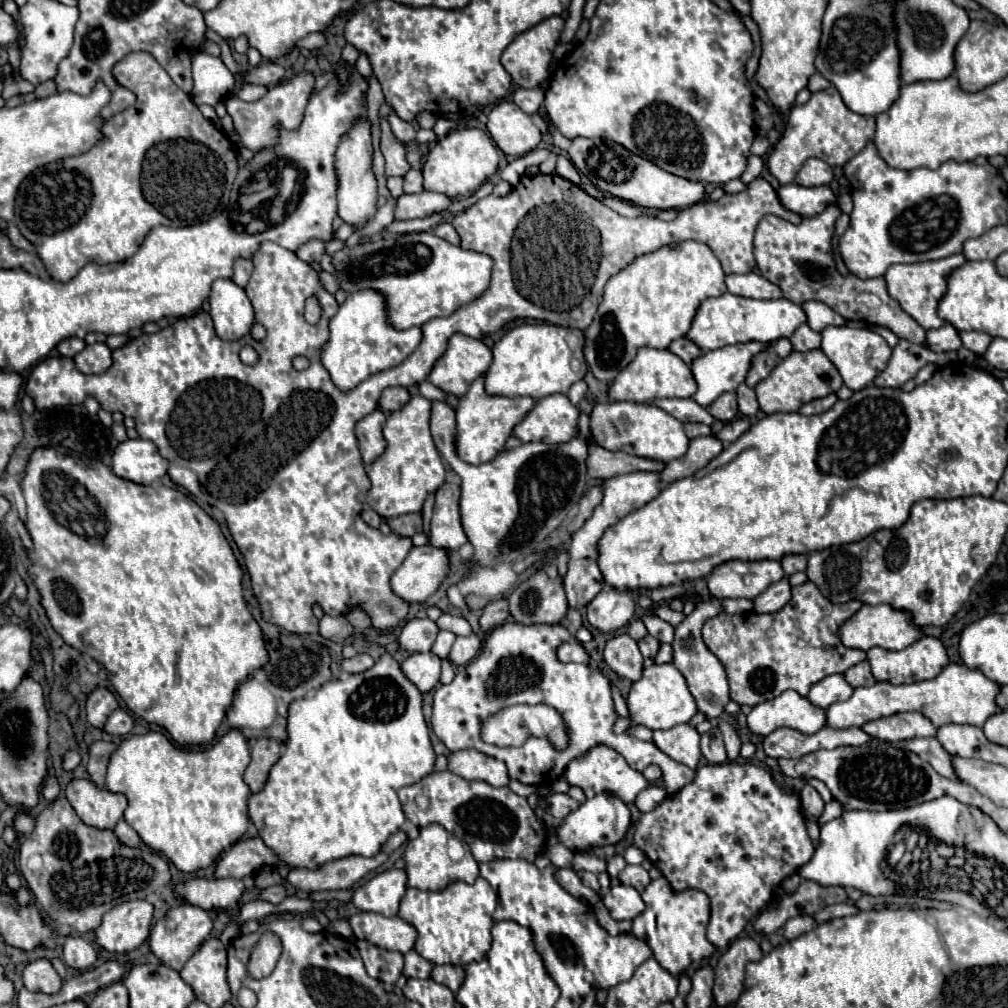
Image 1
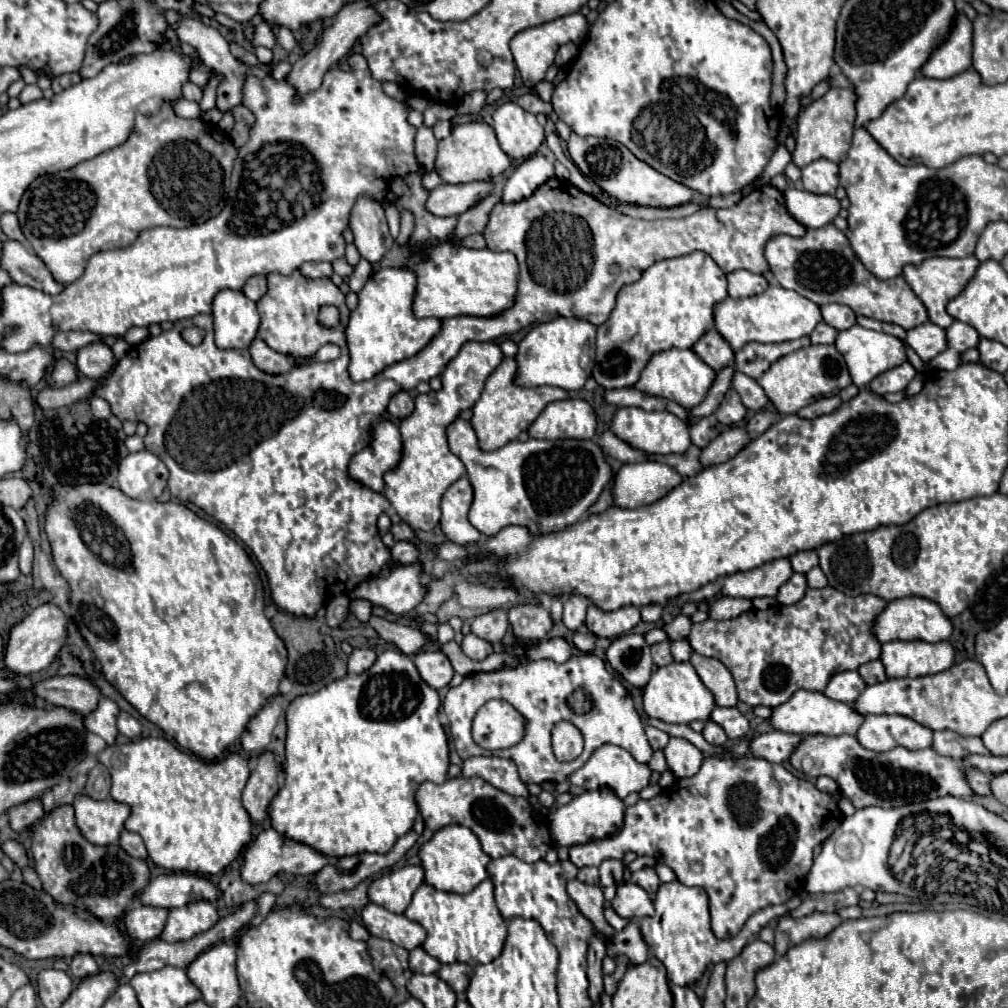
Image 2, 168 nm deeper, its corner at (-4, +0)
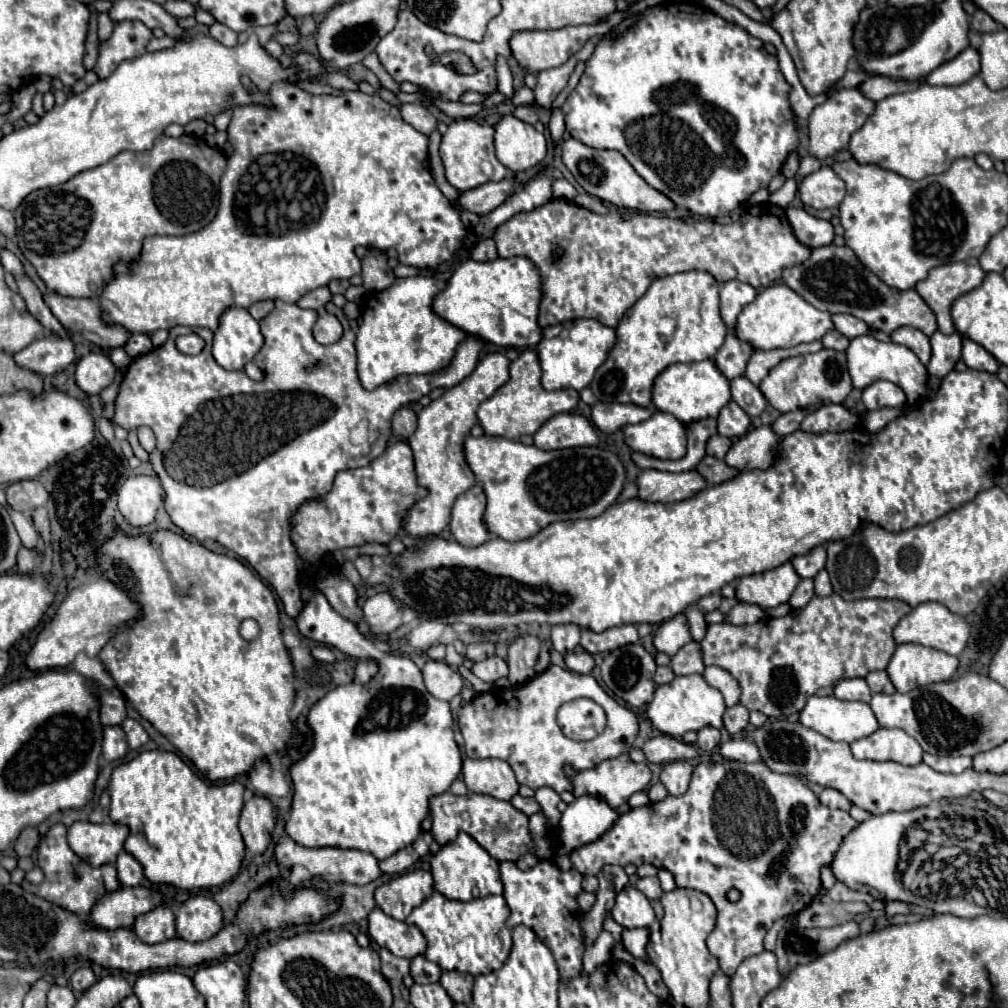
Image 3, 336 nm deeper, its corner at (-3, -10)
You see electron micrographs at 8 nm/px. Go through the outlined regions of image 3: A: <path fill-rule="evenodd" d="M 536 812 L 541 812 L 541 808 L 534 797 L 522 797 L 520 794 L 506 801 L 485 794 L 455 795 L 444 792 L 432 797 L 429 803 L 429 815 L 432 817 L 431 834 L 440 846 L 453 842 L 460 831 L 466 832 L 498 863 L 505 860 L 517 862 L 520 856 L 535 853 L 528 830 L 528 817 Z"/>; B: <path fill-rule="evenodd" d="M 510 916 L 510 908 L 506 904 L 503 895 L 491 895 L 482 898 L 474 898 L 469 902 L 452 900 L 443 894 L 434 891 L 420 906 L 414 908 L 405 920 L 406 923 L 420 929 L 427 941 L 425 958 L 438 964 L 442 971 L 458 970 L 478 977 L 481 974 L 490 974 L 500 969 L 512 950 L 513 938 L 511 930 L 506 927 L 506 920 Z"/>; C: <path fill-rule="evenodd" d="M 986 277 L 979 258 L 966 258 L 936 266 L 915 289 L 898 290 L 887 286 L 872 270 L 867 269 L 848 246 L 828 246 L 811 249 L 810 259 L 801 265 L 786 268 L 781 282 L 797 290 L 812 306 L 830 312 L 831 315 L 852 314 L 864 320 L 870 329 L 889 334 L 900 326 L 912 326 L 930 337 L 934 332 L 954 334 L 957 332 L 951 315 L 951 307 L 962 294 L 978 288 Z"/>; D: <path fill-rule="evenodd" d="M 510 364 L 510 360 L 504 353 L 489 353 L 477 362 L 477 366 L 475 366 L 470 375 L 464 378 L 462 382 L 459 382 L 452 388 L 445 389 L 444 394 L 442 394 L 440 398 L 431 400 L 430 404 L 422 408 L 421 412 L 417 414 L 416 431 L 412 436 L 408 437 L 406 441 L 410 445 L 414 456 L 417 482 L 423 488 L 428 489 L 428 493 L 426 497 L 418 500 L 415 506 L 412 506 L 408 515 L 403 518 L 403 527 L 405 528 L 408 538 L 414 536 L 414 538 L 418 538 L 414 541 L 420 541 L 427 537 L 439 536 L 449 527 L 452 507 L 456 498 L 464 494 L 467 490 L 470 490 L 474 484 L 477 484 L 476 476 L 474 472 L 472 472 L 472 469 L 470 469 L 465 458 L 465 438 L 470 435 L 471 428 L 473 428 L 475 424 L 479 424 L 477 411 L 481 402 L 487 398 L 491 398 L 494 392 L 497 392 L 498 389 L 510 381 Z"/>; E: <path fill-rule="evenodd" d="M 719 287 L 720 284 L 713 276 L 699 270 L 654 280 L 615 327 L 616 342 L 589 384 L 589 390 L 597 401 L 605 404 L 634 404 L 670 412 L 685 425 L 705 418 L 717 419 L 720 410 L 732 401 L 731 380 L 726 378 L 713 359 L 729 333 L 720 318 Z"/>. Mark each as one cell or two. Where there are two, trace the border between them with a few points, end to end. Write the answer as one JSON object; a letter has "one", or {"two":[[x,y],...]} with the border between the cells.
{"A":{"two":[[509,800],[517,809],[528,816]]},"B":"one","C":{"two":[[915,288],[932,310],[936,319],[937,330]]},"D":"one","E":{"two":[[712,359],[699,359],[697,361],[670,364],[653,382],[651,391],[653,407]]}}

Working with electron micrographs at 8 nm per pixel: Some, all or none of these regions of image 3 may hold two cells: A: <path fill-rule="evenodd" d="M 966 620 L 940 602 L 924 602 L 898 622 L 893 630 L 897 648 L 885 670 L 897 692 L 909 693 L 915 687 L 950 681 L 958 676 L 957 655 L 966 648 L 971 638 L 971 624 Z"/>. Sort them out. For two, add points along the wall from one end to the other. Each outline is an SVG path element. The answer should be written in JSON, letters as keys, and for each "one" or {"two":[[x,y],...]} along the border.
{"A":{"two":[[897,644],[912,641],[936,649],[942,649],[956,656]]}}

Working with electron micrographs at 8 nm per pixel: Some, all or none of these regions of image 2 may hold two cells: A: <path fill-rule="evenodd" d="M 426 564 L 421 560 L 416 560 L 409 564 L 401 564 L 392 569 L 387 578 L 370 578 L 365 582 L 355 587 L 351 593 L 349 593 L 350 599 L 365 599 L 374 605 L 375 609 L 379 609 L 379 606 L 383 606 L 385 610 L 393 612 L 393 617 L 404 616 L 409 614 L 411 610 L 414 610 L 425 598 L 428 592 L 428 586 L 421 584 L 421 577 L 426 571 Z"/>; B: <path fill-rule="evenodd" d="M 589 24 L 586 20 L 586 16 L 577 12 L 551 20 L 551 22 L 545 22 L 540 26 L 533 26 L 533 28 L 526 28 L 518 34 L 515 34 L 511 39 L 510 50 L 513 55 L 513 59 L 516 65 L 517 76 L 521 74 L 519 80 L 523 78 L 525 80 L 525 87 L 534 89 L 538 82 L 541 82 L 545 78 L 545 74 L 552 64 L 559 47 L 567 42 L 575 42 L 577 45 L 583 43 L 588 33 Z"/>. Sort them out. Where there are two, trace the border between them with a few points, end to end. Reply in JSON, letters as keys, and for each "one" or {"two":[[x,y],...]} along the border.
{"A":"one","B":"one"}

